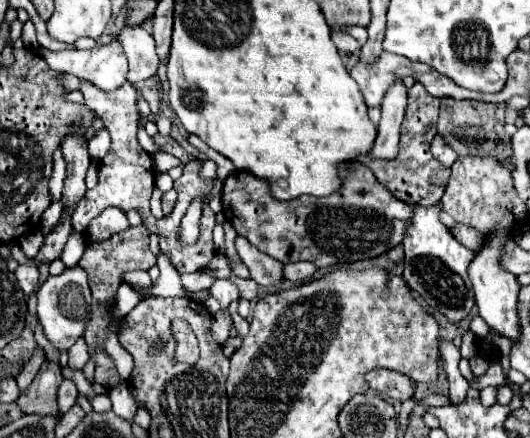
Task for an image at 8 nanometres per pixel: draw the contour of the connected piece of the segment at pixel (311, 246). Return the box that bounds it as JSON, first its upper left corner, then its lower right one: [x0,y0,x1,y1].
[224,164,412,268]

